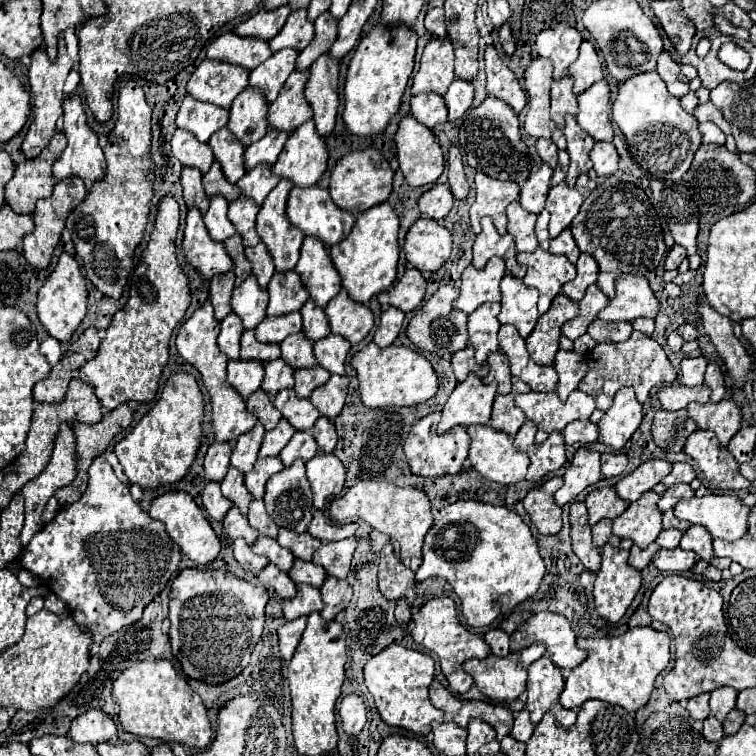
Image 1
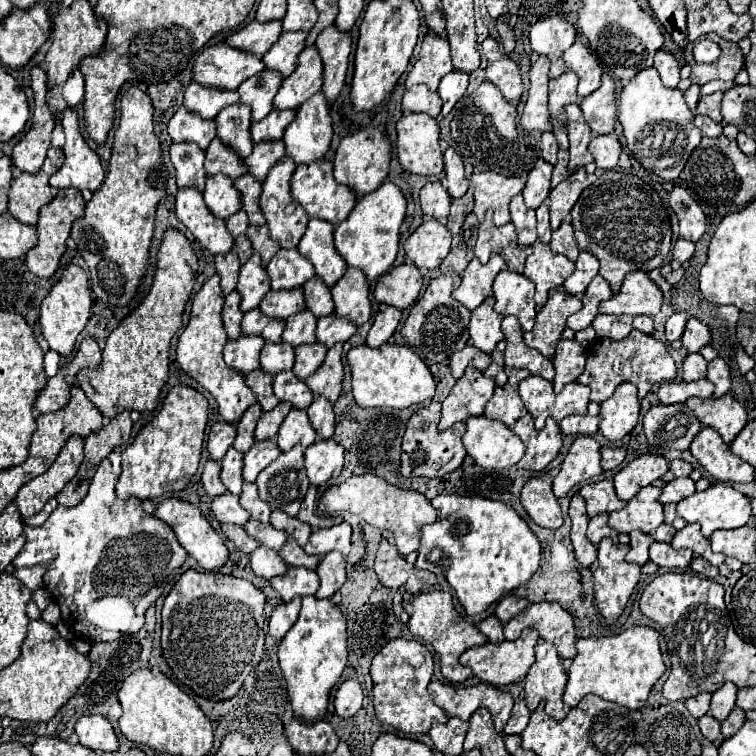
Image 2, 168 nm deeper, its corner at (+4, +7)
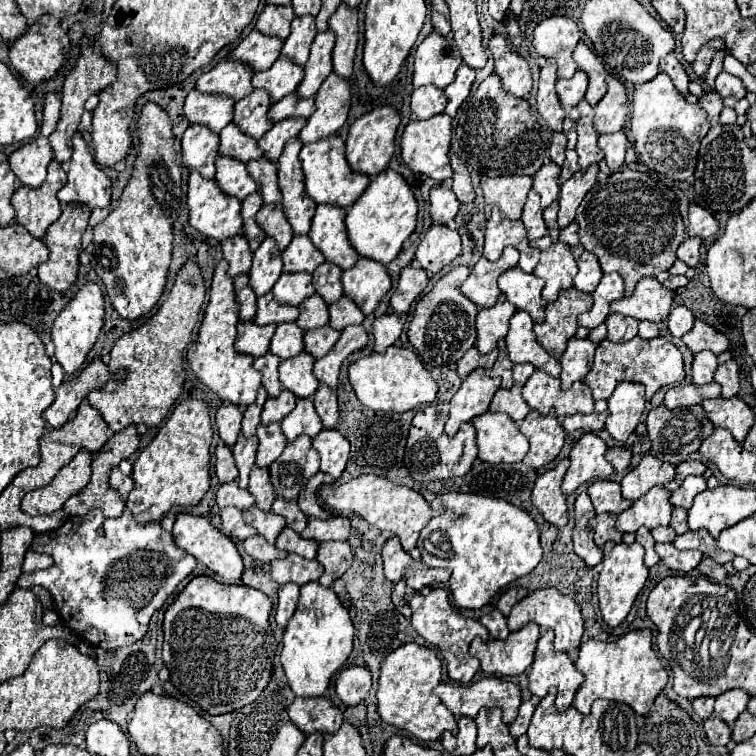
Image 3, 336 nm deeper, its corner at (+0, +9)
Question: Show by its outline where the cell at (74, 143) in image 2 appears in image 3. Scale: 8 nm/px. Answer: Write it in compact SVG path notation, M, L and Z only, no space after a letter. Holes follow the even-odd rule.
M79 132L73 136L73 156L67 176L65 188L57 192L59 202L75 202L89 208L107 208L111 204L111 180L93 162L89 146Z

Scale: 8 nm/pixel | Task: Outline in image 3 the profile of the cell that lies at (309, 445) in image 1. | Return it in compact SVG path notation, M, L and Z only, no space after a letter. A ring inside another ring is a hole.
M299 398L297 406L281 420L281 428L287 440L291 442L299 434L307 434L311 438L317 436L323 430L323 424L313 408L313 402L309 398Z

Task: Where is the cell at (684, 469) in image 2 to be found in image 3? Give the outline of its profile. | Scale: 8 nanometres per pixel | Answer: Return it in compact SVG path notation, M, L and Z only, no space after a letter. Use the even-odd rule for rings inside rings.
M685 460L685 462L681 462L681 464L677 466L675 482L681 484L687 476L691 476L691 474L703 474L705 470L707 470L707 466L705 466L703 462L699 462L699 460Z

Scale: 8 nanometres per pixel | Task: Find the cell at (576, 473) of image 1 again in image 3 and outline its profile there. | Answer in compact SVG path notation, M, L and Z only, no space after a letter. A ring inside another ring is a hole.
M585 434L571 448L571 466L563 480L563 494L573 494L579 486L593 482L597 478L607 478L615 468L605 460L605 442L595 434Z

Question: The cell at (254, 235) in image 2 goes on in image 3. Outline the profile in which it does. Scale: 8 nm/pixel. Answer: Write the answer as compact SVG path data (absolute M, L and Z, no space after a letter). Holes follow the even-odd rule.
M279 204L279 206L261 206L261 210L257 212L257 222L265 230L267 236L277 240L277 246L281 250L291 242L293 230L287 222L287 216L283 214L283 204Z

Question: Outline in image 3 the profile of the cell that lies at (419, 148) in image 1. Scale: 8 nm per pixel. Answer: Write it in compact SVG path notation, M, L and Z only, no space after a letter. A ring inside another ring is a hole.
M437 114L427 120L413 120L405 126L405 132L401 136L401 156L405 164L413 172L425 174L439 182L453 176L449 164L449 146L451 146L451 118L447 114Z

